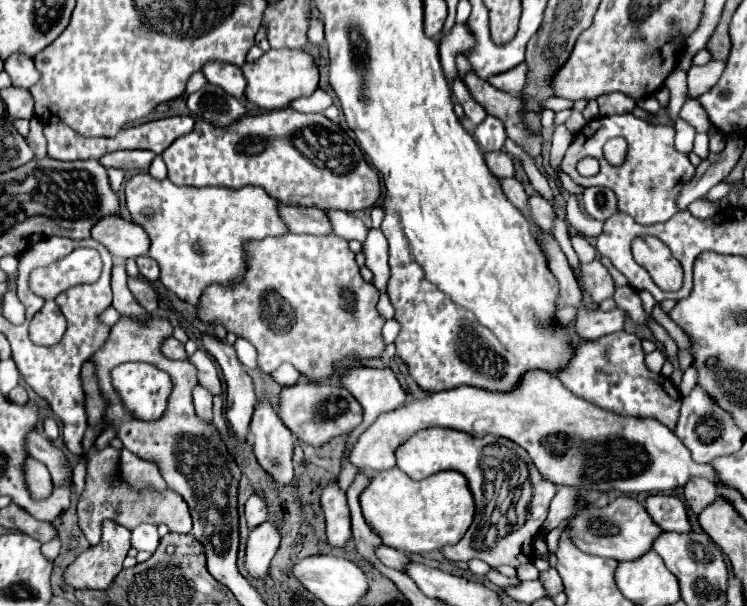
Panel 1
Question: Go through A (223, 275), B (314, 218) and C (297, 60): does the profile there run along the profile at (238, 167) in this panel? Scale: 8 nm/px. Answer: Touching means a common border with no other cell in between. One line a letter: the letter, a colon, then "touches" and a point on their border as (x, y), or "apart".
A: touches (226, 187)
B: touches (304, 206)
C: touches (274, 110)

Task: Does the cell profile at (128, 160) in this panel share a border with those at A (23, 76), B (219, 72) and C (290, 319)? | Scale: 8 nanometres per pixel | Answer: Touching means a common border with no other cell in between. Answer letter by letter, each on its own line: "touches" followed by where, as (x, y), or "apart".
A: apart
B: apart
C: apart

